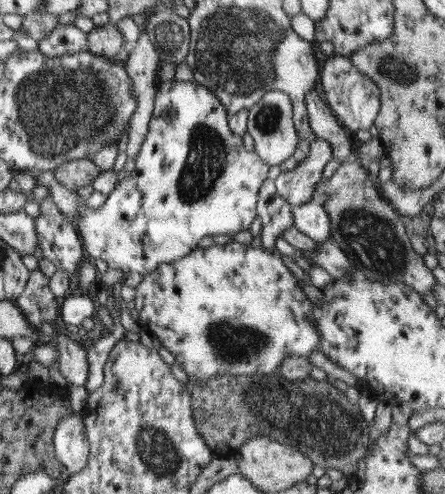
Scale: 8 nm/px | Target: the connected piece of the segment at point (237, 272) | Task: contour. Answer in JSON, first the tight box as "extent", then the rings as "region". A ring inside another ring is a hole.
{"extent":[131,241,320,379],"region":[[[231,241],[224,245],[214,245],[211,247],[197,247],[186,256],[172,261],[171,263],[159,264],[152,272],[143,275],[141,283],[135,288],[135,304],[131,305],[139,312],[137,322],[142,326],[144,334],[152,332],[158,337],[161,346],[169,350],[175,361],[182,366],[187,376],[196,376],[199,379],[214,378],[215,374],[229,375],[266,375],[279,372],[281,364],[290,356],[308,357],[320,346],[320,331],[315,325],[312,316],[313,301],[311,301],[303,288],[299,285],[294,274],[284,265],[282,255],[276,247],[267,249],[266,247],[252,247],[237,241]]]}

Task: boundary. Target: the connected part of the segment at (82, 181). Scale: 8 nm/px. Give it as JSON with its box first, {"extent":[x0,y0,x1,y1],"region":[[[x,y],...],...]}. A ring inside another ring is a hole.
{"extent":[52,158,101,191],"region":[[[93,158],[69,160],[52,171],[55,173],[56,180],[64,188],[74,191],[78,191],[84,186],[92,185],[94,179],[101,176],[101,170],[93,161]]]}

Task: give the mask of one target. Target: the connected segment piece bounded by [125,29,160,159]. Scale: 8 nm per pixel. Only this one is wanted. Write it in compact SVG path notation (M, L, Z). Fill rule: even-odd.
M141 30L136 46L131 50L125 71L133 84L135 111L129 120L129 139L125 152L130 158L136 158L140 145L148 132L157 87L155 86L155 70L160 60L158 53L150 41L150 37Z

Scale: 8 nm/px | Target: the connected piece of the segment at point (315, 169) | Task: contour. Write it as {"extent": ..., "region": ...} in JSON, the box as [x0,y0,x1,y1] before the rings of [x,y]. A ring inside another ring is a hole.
{"extent":[275,138,333,207],"region":[[[313,138],[309,143],[309,150],[306,152],[304,160],[299,162],[294,168],[287,172],[281,172],[275,178],[275,188],[282,202],[290,203],[292,207],[300,206],[312,199],[314,187],[320,183],[316,178],[320,178],[323,168],[332,158],[333,148],[330,141],[323,138]]]}

